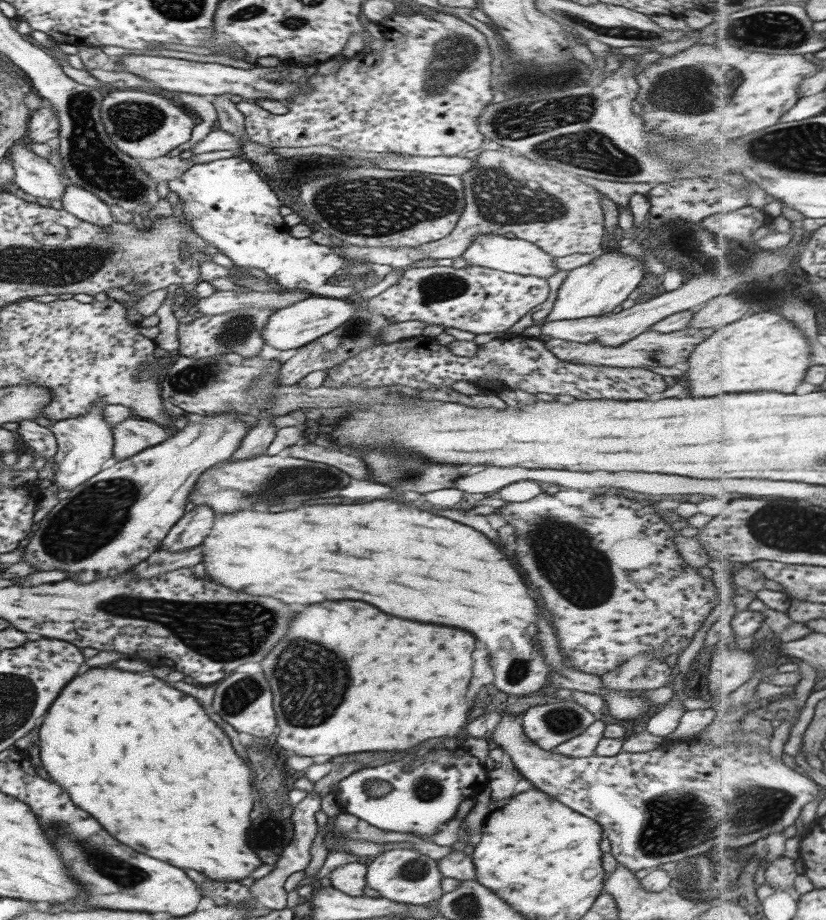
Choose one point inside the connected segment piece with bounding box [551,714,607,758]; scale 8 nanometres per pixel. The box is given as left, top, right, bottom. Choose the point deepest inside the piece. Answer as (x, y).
(582, 745)

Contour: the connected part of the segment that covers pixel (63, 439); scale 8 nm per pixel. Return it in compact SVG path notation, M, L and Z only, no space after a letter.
M93 406L83 416L58 420L47 424L56 440L56 453L52 456L51 469L55 487L63 491L71 490L92 479L106 465L106 460L112 456L112 429L113 427L101 416L103 406Z

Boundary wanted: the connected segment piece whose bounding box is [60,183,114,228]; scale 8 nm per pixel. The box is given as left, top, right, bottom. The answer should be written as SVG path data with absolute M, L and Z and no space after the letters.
M67 183L60 196L63 210L70 212L77 219L105 228L114 222L110 207L99 200L92 192Z

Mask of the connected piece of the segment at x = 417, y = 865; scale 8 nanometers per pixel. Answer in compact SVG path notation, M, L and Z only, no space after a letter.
M389 850L380 853L366 864L365 885L379 897L401 904L426 904L443 896L439 880L443 876L436 867L435 860L414 850Z

